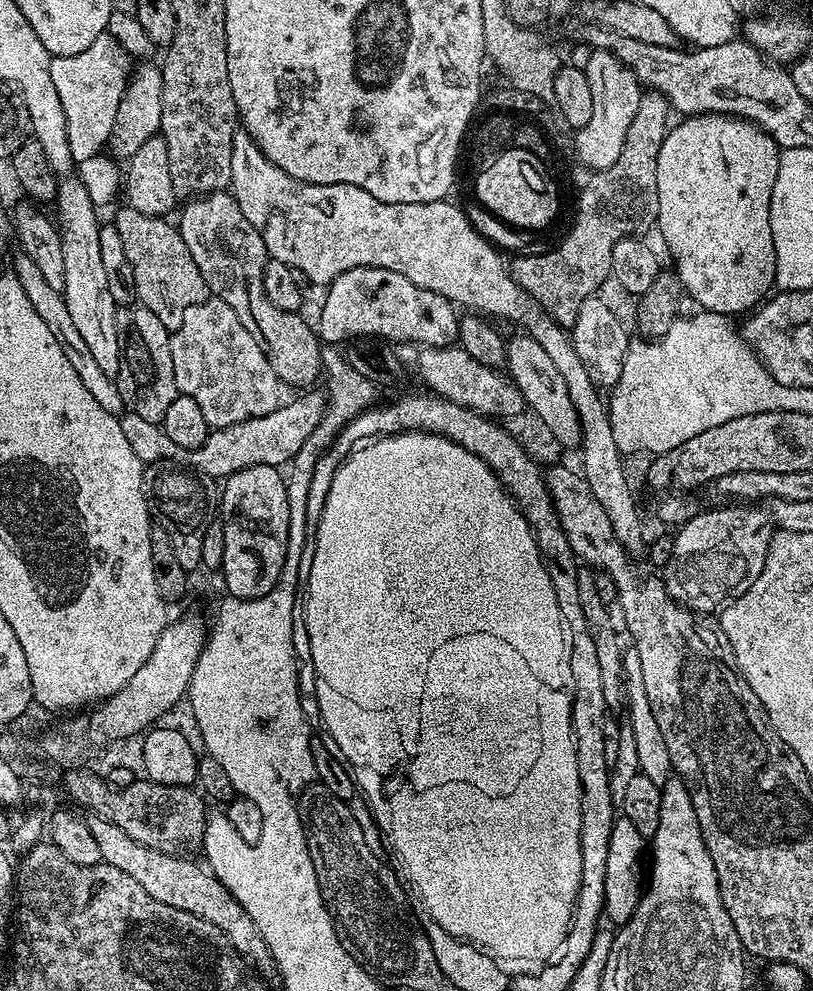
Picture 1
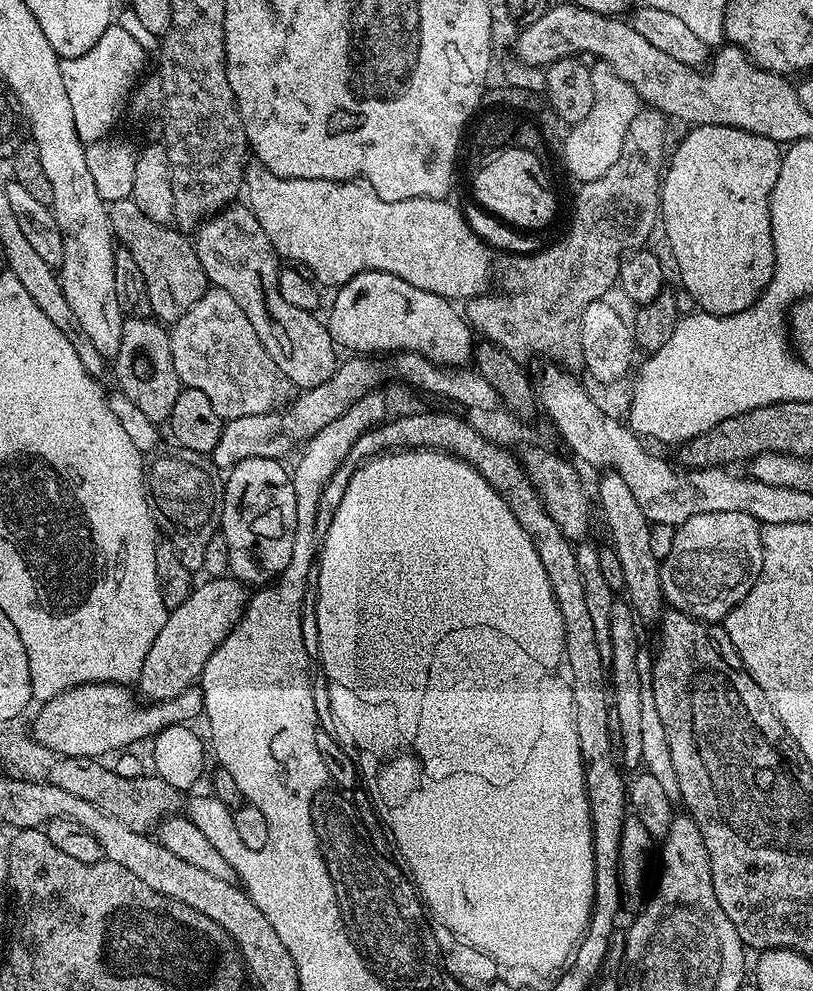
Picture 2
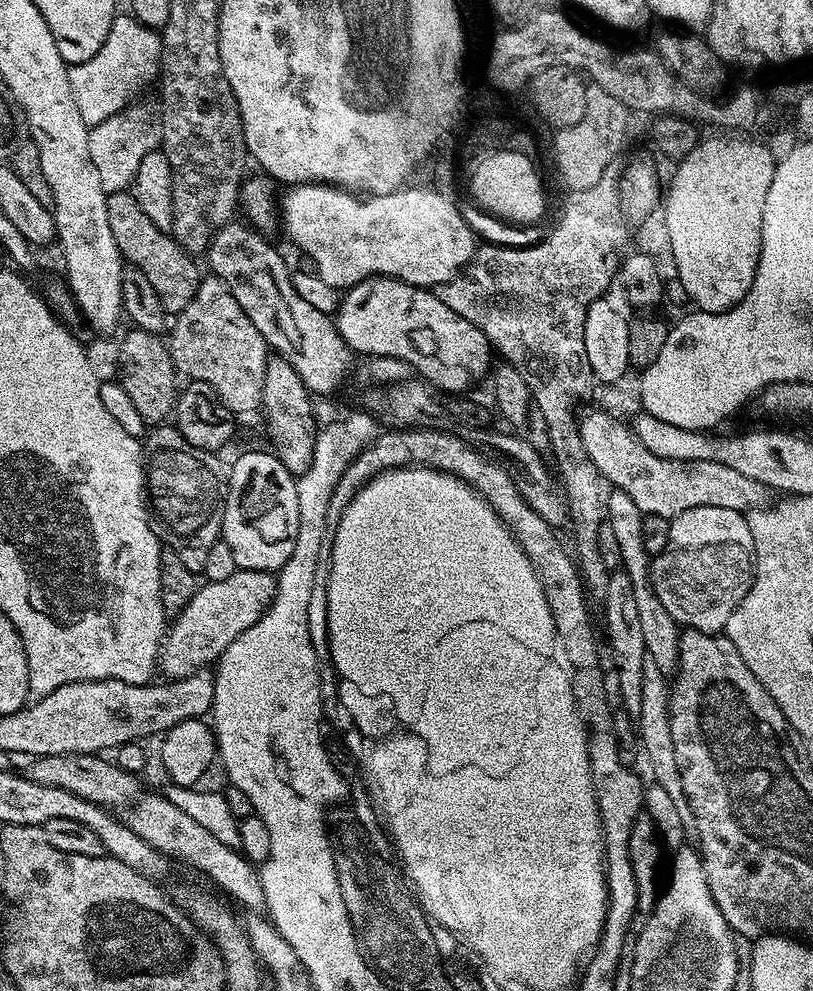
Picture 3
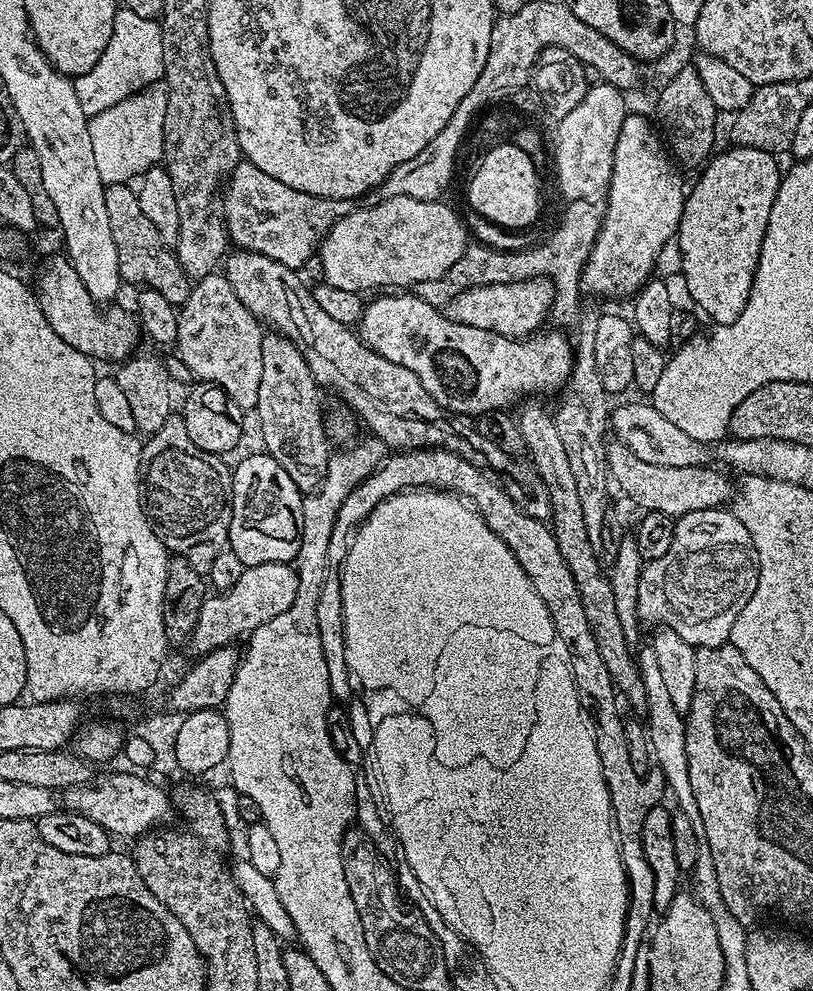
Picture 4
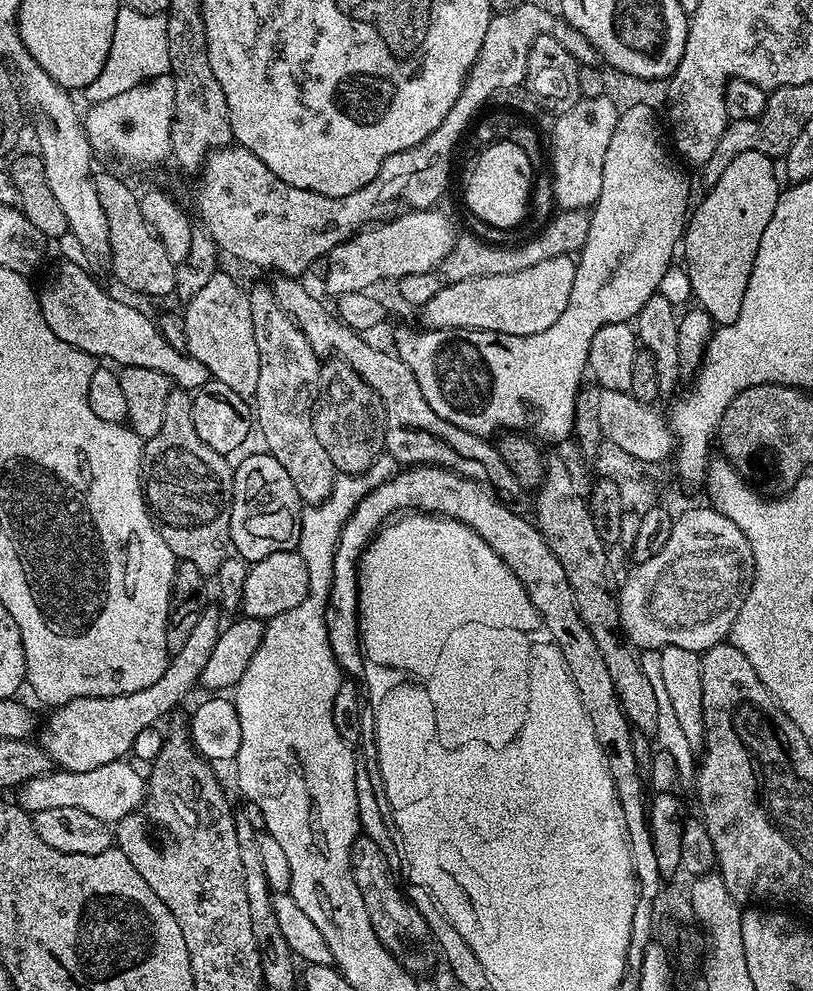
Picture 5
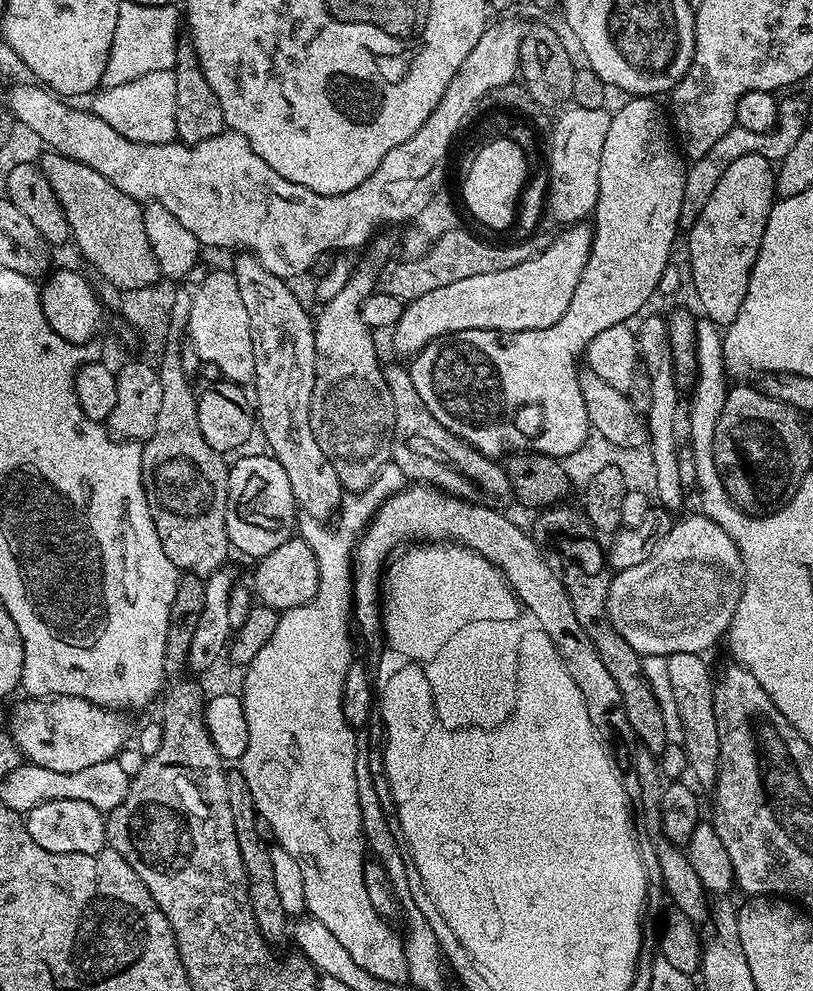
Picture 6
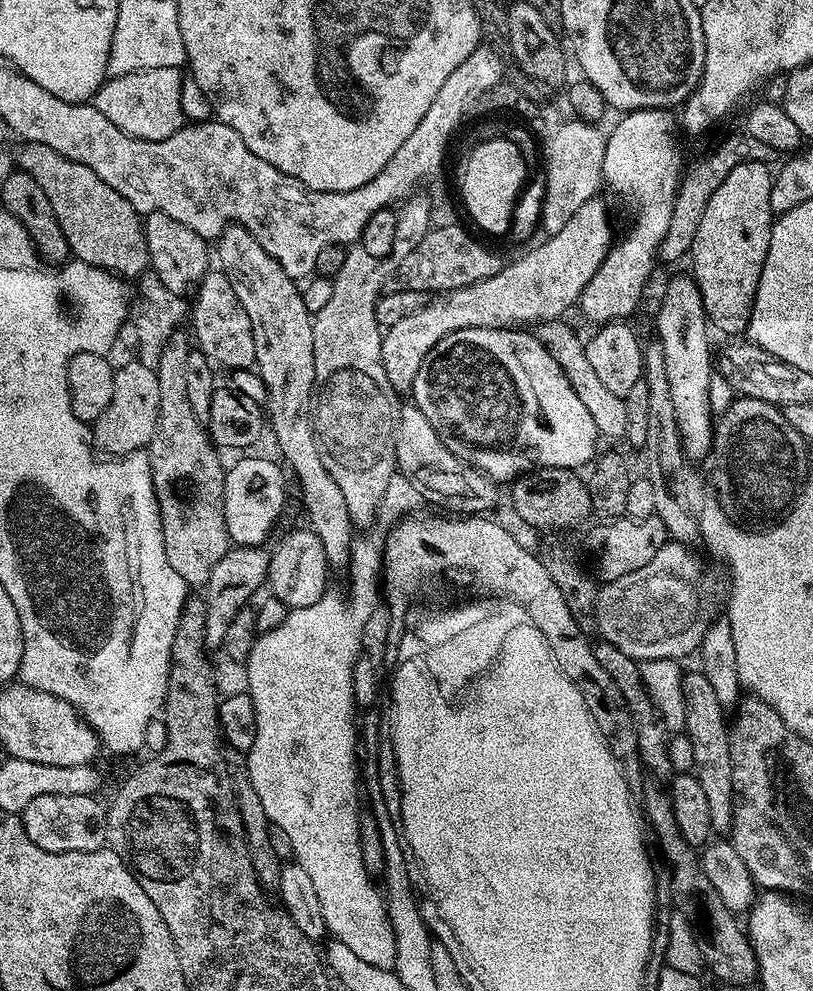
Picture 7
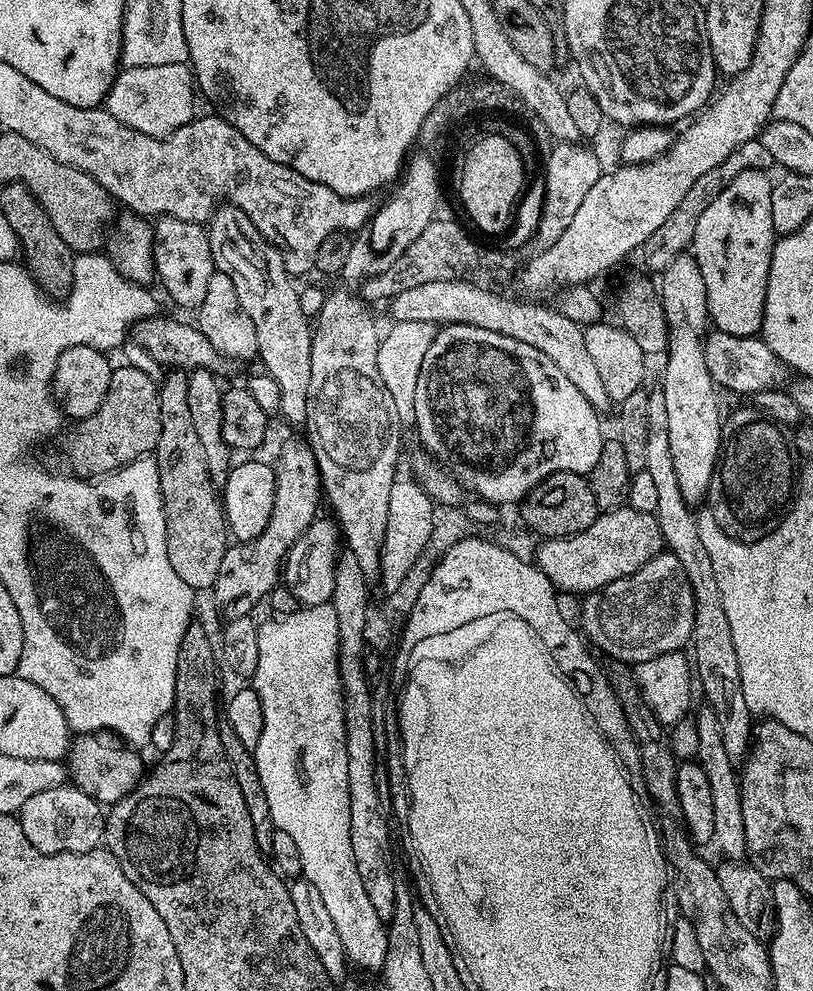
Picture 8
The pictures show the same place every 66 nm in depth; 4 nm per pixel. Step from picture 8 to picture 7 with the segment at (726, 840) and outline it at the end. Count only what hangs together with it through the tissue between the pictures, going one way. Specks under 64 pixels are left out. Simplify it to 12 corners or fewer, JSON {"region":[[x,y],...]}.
{"region":[[685,671],[684,732],[710,802],[713,833],[732,827],[734,784],[725,705]]}

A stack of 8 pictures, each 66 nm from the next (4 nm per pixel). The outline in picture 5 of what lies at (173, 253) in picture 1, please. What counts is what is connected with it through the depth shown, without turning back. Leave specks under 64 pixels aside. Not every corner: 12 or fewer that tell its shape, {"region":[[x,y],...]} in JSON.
{"region":[[104,172],[112,276],[147,298],[172,296],[176,263],[142,218],[140,196]]}

